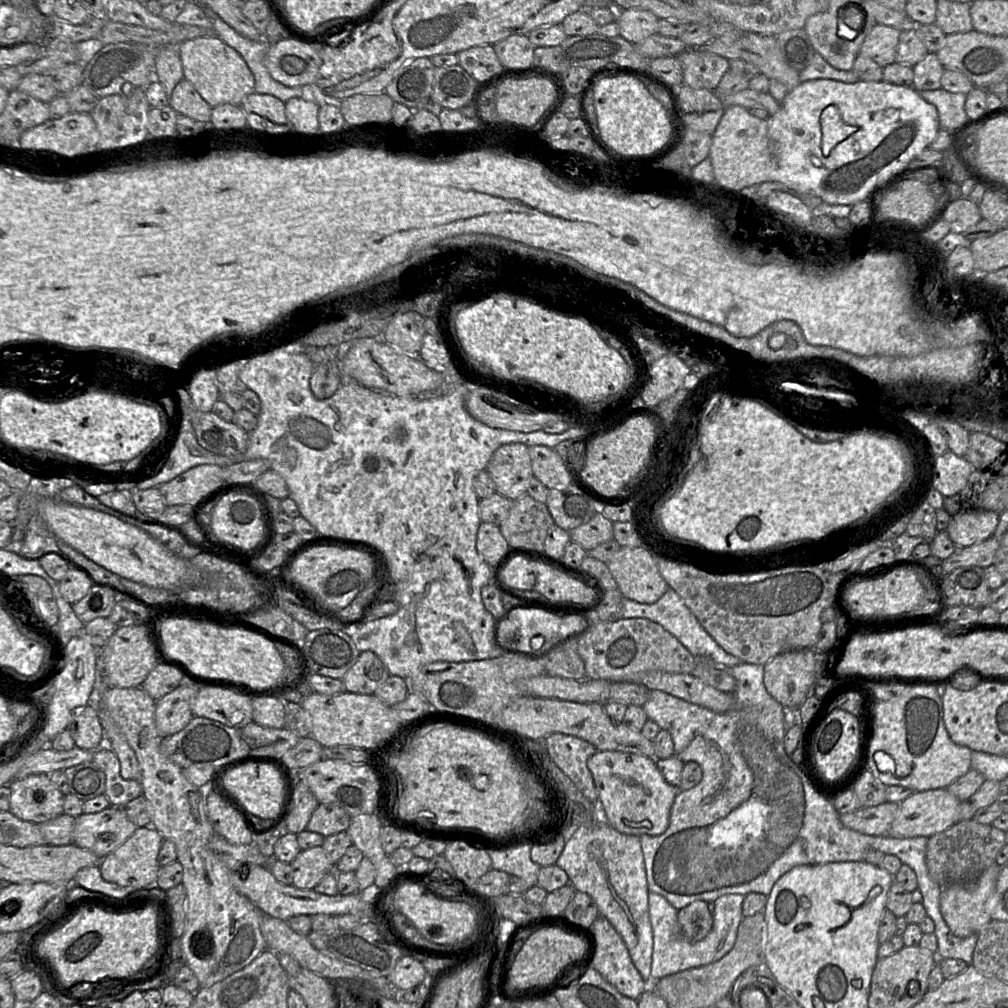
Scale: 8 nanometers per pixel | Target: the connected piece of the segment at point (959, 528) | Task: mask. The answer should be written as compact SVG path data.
M965 507L946 529L956 547L979 544L993 536L1000 519L995 511Z

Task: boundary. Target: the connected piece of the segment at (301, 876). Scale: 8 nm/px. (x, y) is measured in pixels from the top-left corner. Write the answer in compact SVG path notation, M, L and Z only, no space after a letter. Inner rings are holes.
M322 846L301 850L290 866L293 885L299 889L314 889L326 874L334 871Z

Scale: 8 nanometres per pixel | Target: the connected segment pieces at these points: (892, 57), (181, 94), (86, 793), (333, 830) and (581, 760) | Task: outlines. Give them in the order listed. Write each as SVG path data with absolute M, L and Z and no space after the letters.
M876 24L864 39L859 53L875 61L881 67L896 61L900 30L884 24Z
M181 80L173 89L169 105L180 115L200 122L211 121L212 107L187 80Z
M92 761L64 770L69 792L82 801L93 799L105 792L105 774Z
M319 803L314 810L306 830L324 837L346 832L351 822L350 814L338 805Z
M552 733L543 740L543 748L583 795L597 803L598 793L587 761L597 752L595 746L576 736Z

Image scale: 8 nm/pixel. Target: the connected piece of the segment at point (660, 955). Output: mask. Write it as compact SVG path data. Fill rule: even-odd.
M649 892L649 916L653 929L653 955L651 977L658 981L666 976L697 968L721 960L734 947L738 928L743 920L742 904L746 895L726 894L712 903L713 928L711 932L697 943L688 942L680 932L678 910L663 896Z

